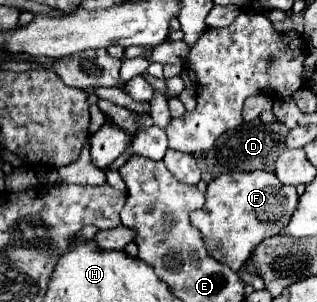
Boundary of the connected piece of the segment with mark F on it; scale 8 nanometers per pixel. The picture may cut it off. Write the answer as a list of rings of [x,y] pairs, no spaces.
[[[228,172],[220,174],[208,184],[206,202],[200,210],[192,212],[190,220],[200,230],[208,254],[220,264],[226,264],[238,272],[244,260],[264,238],[284,232],[296,204],[296,188],[280,184],[272,172]]]

